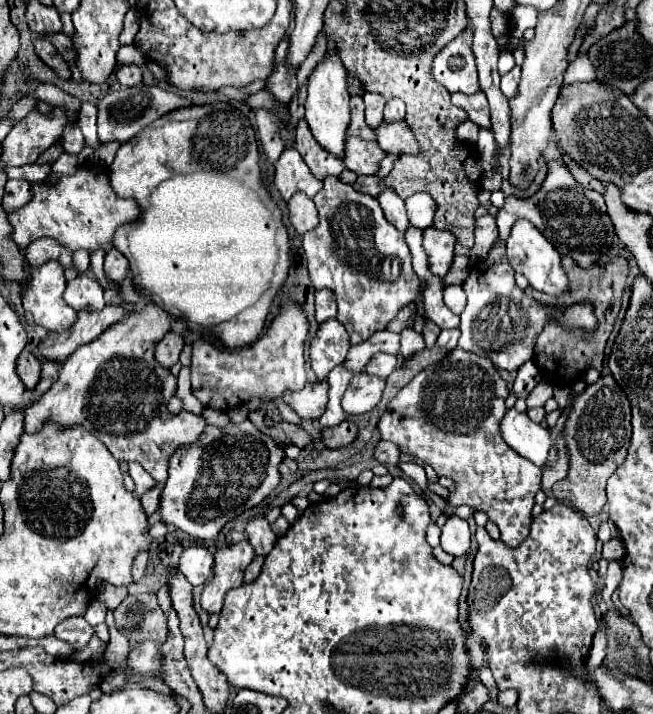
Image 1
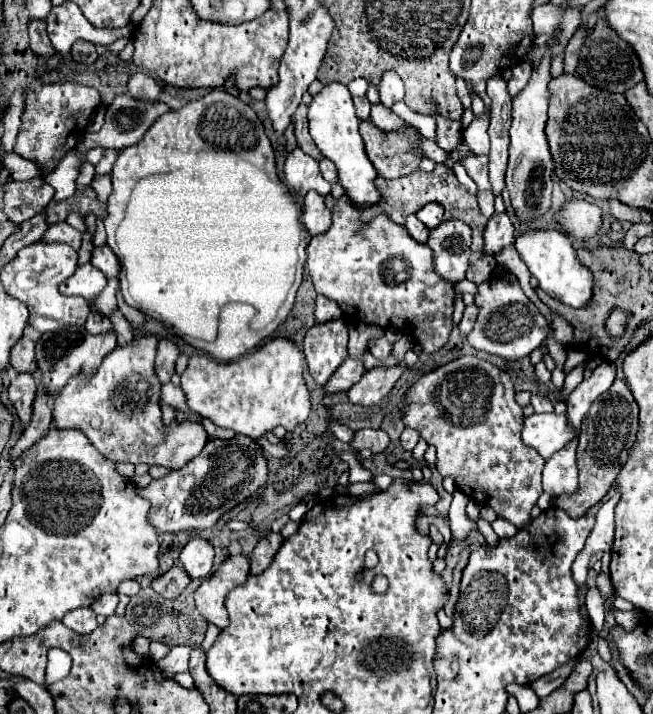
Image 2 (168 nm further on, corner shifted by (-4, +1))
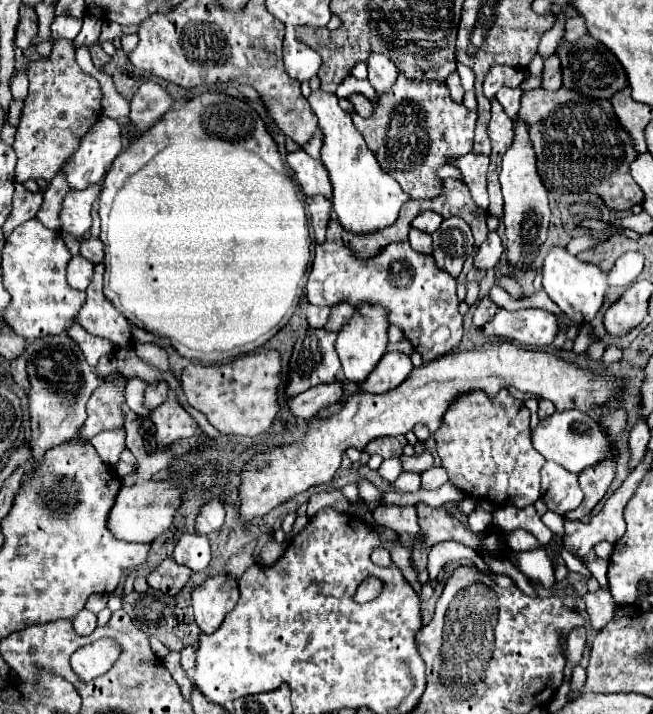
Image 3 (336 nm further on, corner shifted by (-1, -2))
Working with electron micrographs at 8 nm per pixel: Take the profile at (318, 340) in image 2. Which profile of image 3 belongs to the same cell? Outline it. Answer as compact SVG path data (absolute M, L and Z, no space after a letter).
M308 329L298 337L290 359L290 385L288 395L304 393L306 389L334 381L340 375L340 359L334 351L338 333L328 329Z

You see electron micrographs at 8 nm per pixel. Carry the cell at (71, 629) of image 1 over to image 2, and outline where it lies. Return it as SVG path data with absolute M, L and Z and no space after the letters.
M81 606L73 612L67 612L63 618L63 624L67 624L71 630L75 630L79 634L89 634L97 628L95 612L89 606Z

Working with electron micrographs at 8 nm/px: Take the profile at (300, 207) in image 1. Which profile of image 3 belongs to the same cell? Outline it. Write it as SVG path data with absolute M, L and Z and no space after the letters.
M314 195L314 197L306 199L306 205L308 205L308 217L310 217L310 223L314 229L316 243L322 243L324 233L326 233L326 225L330 221L332 203L330 203L330 199L326 199L322 195Z

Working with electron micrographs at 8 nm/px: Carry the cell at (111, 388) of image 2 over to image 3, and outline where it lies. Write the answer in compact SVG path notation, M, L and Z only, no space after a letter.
M122 373L106 377L88 399L88 419L78 429L78 439L90 441L100 431L118 431L124 429L124 389L128 379Z

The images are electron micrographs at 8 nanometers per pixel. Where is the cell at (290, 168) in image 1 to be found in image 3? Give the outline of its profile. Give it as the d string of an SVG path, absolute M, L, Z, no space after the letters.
M298 149L294 153L288 153L286 163L292 169L306 197L310 195L324 195L328 199L332 197L332 185L328 179L328 171L318 159L312 159L304 149Z

